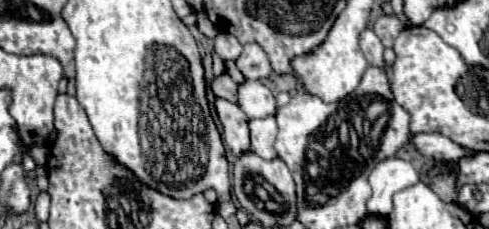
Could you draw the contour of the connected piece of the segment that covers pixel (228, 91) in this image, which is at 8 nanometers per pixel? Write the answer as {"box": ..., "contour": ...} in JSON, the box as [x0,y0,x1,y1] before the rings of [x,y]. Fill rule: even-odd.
{"box":[211,74,237,104],"contour":[[[223,74],[223,76],[215,78],[213,84],[211,84],[211,88],[213,88],[213,92],[215,92],[219,98],[225,98],[225,100],[237,104],[237,84],[231,80],[231,76]]]}

